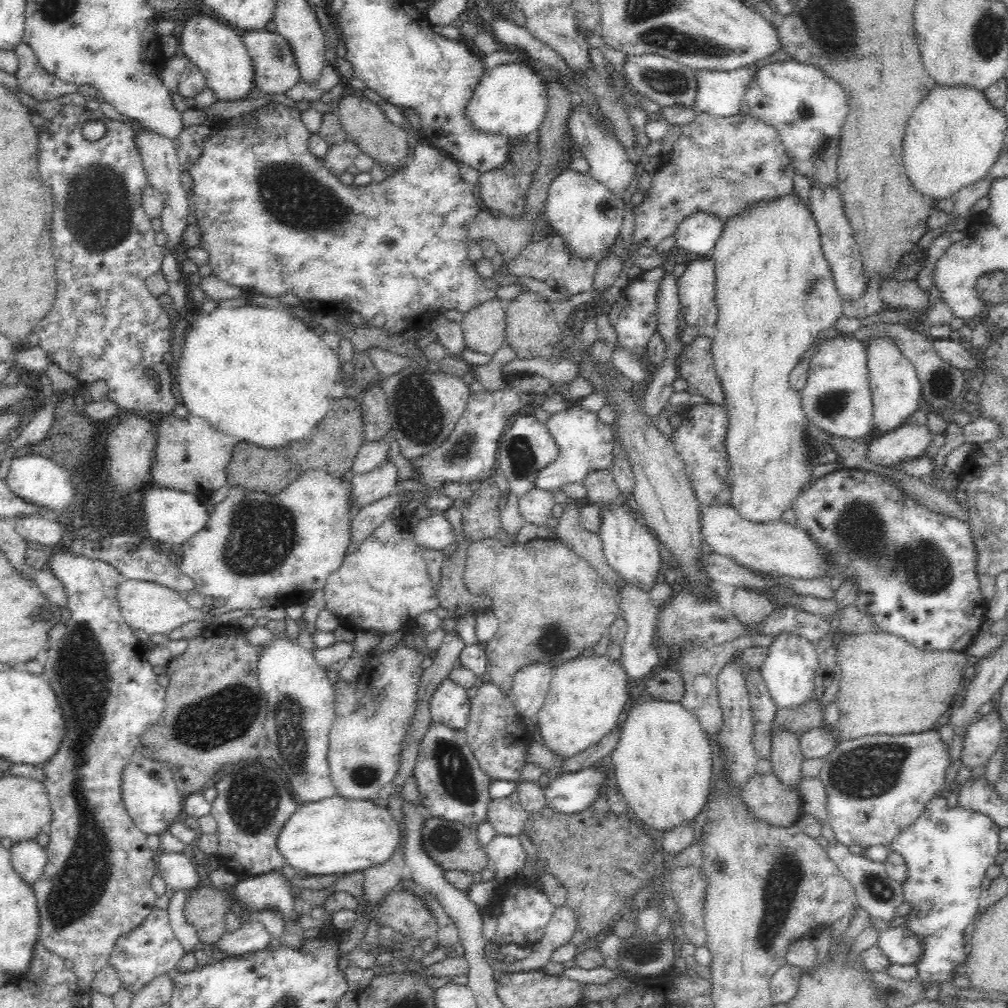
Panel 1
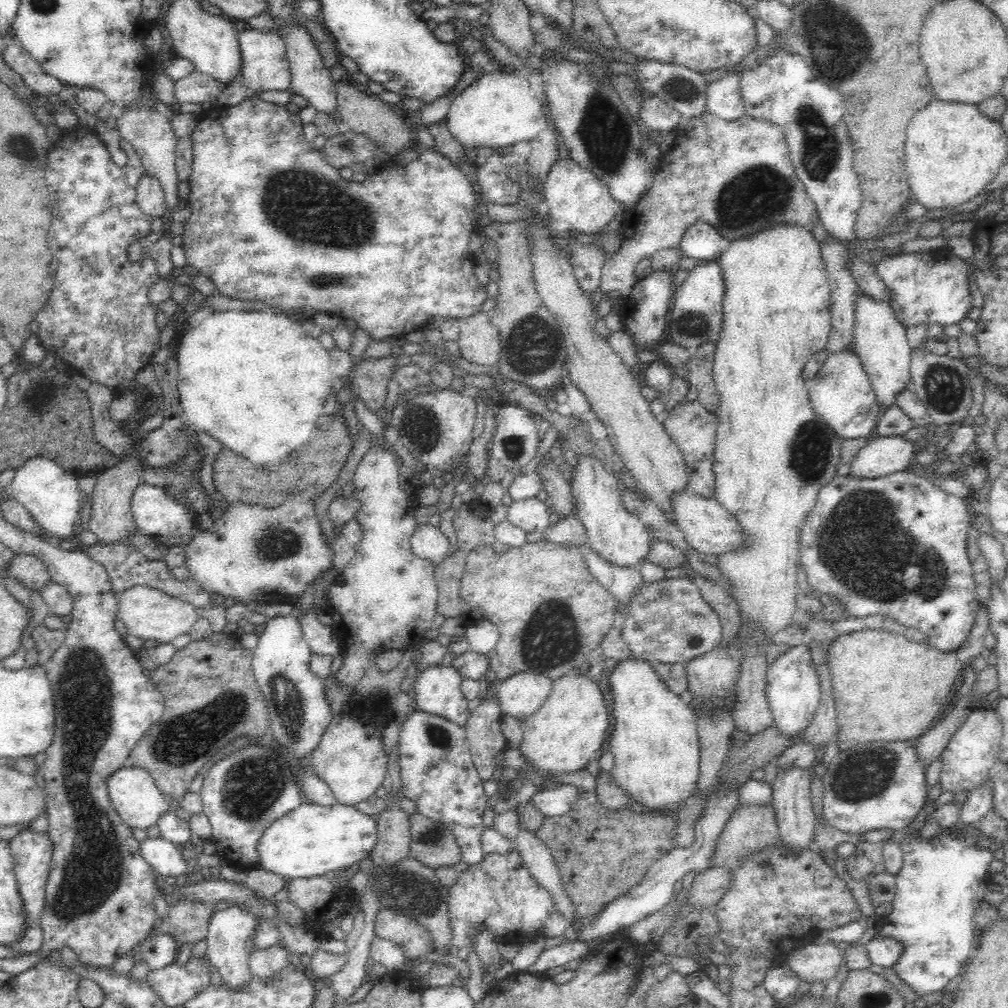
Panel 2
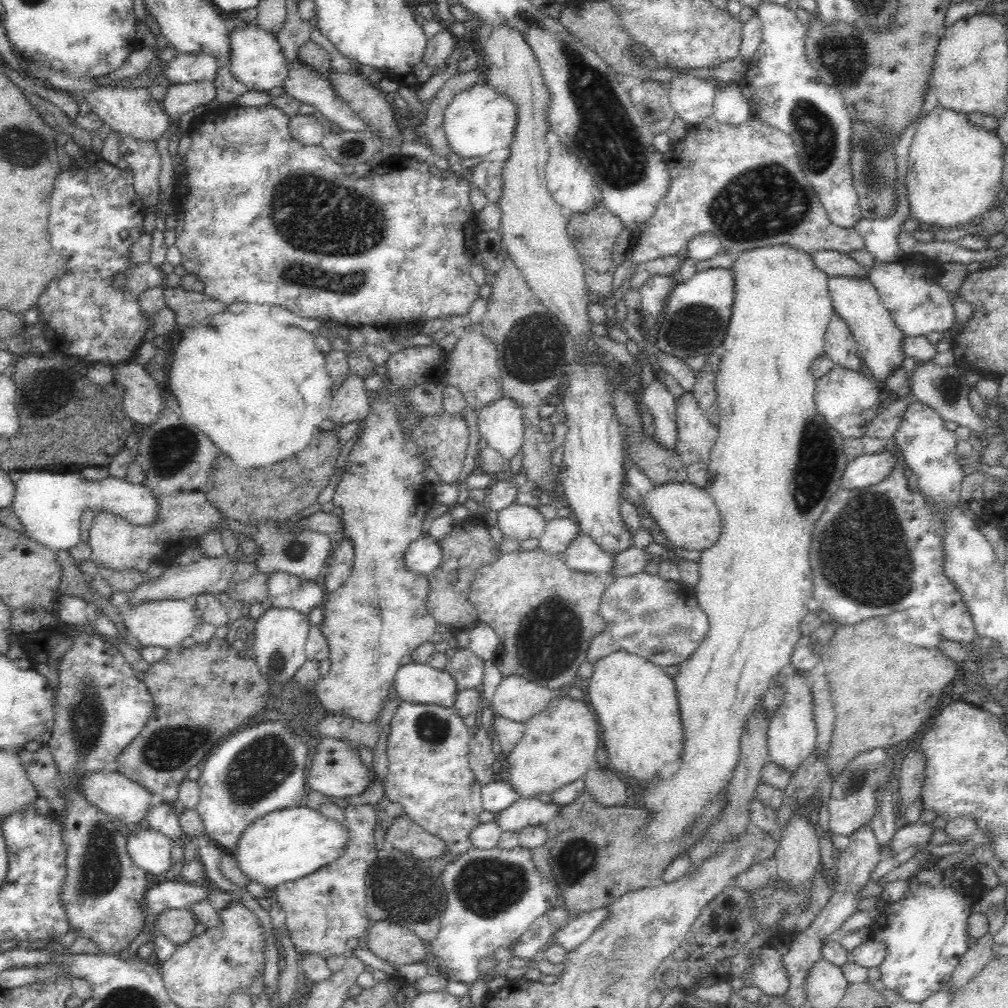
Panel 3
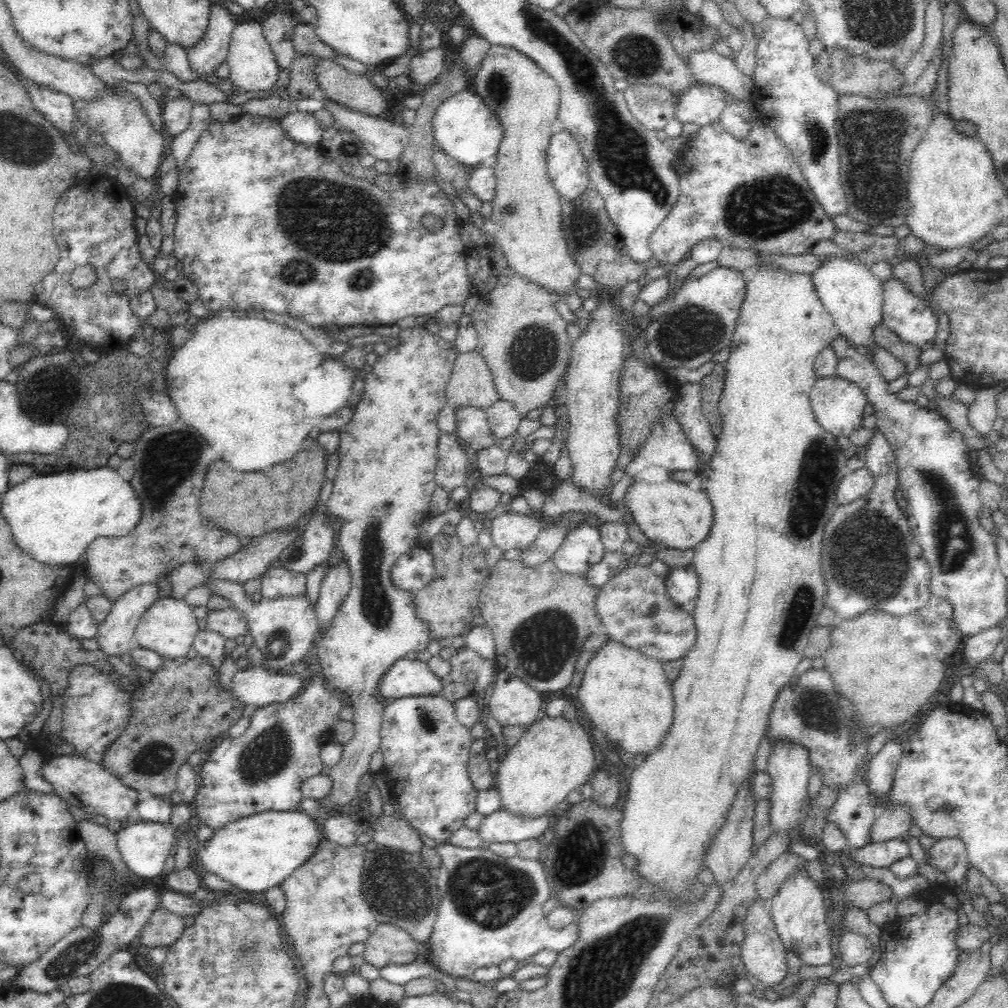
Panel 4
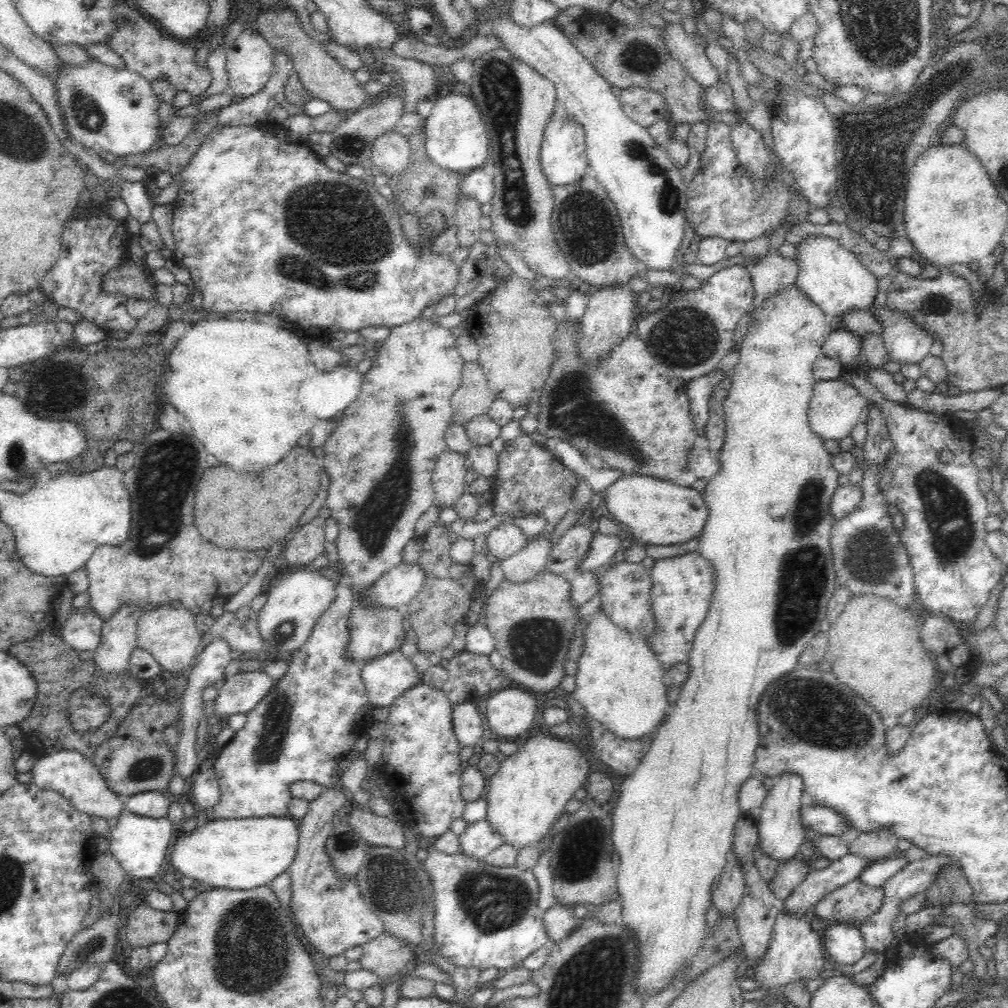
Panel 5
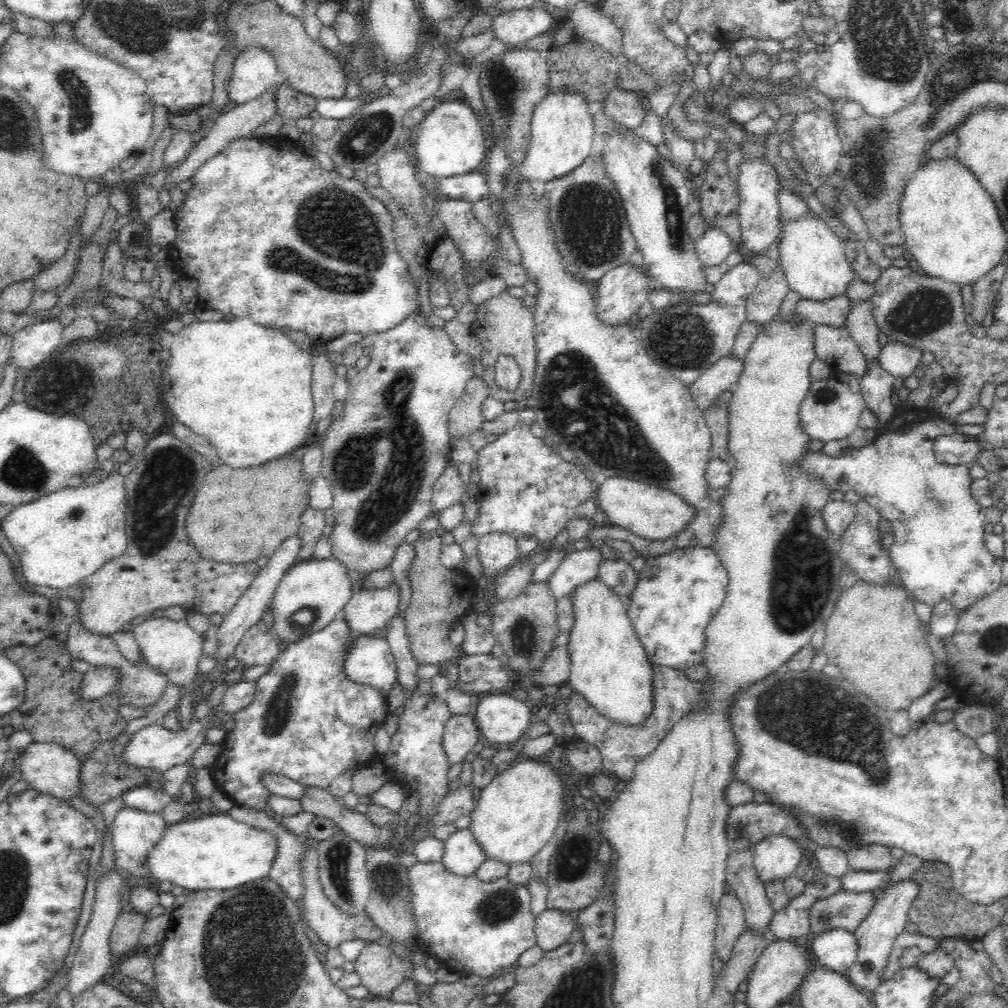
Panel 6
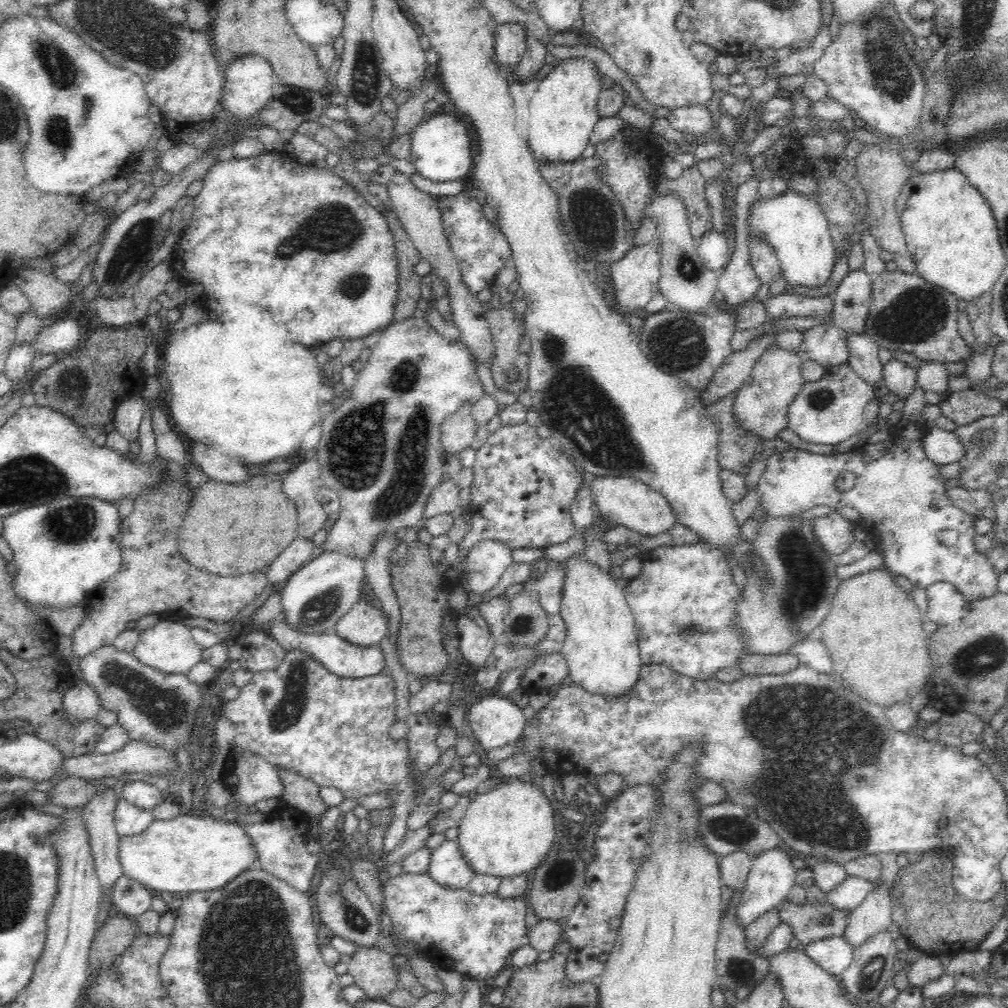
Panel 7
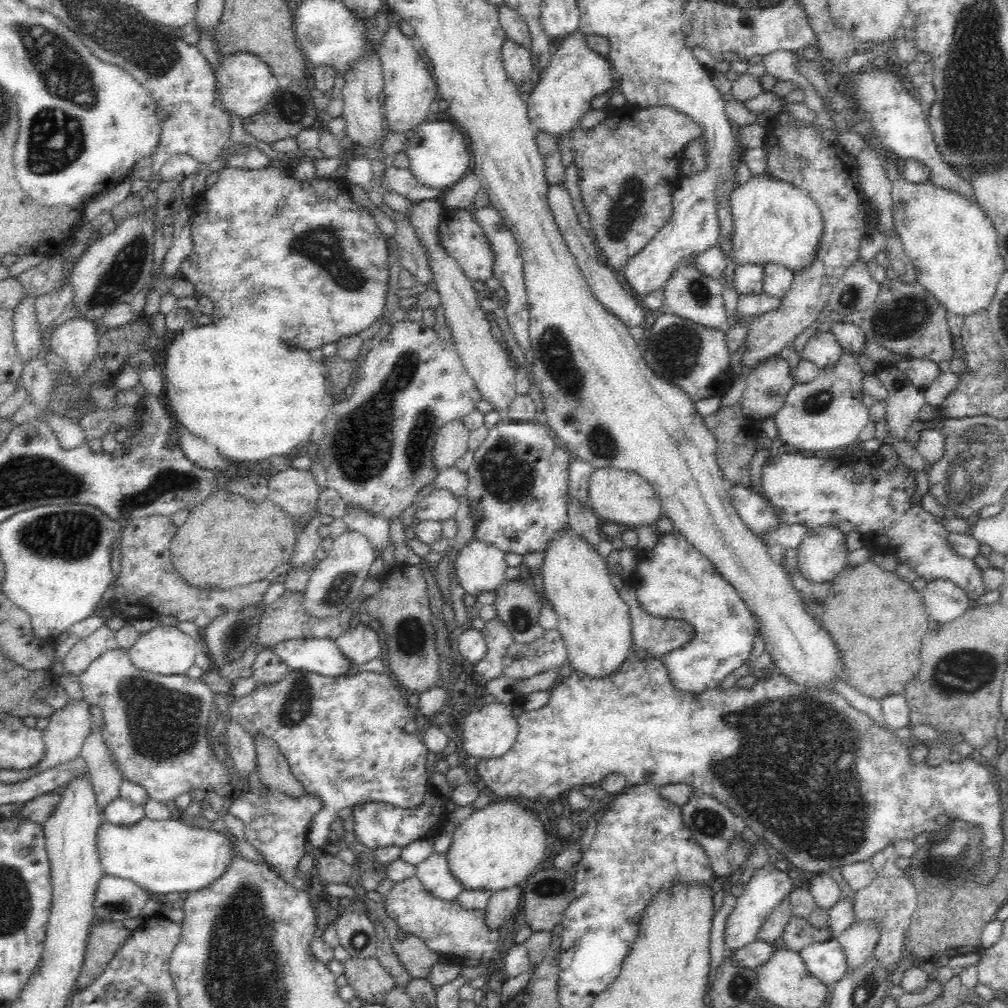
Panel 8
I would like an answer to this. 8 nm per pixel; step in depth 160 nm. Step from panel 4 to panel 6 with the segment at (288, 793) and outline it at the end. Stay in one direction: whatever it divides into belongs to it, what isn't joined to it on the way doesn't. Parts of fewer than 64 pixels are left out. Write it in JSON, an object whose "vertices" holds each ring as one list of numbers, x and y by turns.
{"vertices":[[340,611,336,618,326,628,322,628,318,632,311,632,304,635,304,638,292,643,288,643,284,646,282,652,277,656,276,660,269,666,268,671,258,678,254,684,254,692,252,692,252,698,246,706,232,712,228,717,234,721,233,728,227,732,224,741,222,742,222,750,219,752,217,759,212,764,212,774,216,784,219,788,233,801,236,806,242,808,254,808,256,810,264,810,266,806,266,798,270,796,270,791,260,783,260,777,264,772,274,772,296,782,302,783,305,786,314,786,326,789,328,784,332,782,337,776,342,773,350,773,350,776,362,767,369,765,376,757,379,756,375,749,375,734,386,720,386,716,389,714,387,697,382,691,374,689,374,687,368,684,354,683,349,680,348,675,344,673,344,654,348,652,348,648,352,646,356,638,356,634,351,632,348,623,344,621,343,611]]}

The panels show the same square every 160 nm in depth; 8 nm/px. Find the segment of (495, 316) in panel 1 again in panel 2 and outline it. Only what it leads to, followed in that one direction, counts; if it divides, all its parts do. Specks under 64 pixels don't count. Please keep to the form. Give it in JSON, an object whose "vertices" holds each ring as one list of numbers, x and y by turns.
{"vertices":[[478,311,460,318,458,344,459,356,480,366,496,366,500,356,500,333,490,323,489,312]]}

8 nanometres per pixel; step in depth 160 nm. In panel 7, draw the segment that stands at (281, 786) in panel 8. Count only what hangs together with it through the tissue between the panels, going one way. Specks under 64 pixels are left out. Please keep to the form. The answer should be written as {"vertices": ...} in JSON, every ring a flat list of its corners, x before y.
{"vertices":[[274,765,274,768,282,781,282,794,279,798,284,799,289,806,304,811,310,818,317,818,320,814,332,810,320,801,320,787,313,780,281,766]]}

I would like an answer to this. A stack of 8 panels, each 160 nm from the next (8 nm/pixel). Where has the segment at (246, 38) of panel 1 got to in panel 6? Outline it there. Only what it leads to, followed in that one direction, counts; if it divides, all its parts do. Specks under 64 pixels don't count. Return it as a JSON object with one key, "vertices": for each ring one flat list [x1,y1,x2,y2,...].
{"vertices":[[247,47,234,62,228,100,236,105,262,96,281,81,275,58,265,50]]}

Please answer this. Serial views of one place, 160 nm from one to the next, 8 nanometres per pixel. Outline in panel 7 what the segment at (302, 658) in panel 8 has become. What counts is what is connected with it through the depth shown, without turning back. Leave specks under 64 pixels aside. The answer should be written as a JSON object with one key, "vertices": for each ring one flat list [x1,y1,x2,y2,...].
{"vertices":[[278,615,276,619,270,621,266,630,273,639,276,639,276,642,278,642,284,651,302,651,308,653,310,657,320,661,320,664,328,669,330,673,342,678,353,679,355,681,377,680,380,670,385,668,384,656,379,645,362,647,350,644,335,632,322,634,298,632,284,623,282,615]]}

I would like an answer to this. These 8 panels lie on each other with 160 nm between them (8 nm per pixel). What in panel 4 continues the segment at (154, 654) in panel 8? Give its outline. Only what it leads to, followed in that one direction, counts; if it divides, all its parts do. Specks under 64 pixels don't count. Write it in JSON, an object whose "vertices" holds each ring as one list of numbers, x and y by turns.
{"vertices":[[173,597,156,599,140,617,134,636,138,646,157,652,163,660,176,660,187,656,193,640,199,631,199,624,192,606,184,599]]}

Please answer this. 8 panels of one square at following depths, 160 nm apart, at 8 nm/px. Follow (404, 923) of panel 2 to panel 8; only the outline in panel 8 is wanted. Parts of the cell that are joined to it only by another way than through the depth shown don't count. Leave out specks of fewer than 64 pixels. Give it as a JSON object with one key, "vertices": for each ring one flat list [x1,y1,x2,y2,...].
{"vertices":[[348,958,343,975,346,984,354,988,356,998,363,1002,381,1004,387,992,395,986,393,976,374,958]]}

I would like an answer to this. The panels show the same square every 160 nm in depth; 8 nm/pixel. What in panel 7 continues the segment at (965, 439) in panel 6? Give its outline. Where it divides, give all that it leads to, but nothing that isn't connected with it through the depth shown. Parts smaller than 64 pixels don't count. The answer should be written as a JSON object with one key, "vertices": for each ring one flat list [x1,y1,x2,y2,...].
{"vertices":[[930,427,928,432,920,438,927,460,933,464,942,465,953,464,960,461,964,456,964,446,958,441,953,432]]}

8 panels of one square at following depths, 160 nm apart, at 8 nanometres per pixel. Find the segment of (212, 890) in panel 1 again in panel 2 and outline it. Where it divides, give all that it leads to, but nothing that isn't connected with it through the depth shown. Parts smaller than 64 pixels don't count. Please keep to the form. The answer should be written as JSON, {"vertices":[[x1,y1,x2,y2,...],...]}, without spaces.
{"vertices":[[182,899,170,904,170,934,178,944,198,943,206,938,207,929,219,905,201,904]]}

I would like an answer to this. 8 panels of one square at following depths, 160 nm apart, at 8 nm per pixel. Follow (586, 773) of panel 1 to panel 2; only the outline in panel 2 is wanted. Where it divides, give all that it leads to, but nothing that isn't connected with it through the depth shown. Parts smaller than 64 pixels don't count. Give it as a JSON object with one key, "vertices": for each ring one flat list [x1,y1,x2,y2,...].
{"vertices":[[563,784,543,791,538,790,529,802,545,817,562,816,578,800,578,794,580,789,576,788,576,785]]}

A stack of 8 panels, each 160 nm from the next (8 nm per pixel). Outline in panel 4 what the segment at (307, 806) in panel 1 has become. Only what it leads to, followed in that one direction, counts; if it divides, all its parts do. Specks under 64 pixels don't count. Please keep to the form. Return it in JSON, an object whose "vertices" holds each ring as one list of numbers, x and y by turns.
{"vertices":[[264,811,232,820,220,830,214,830,212,838,198,842,191,855,193,862,200,861,204,871,229,882,233,891,244,894,265,892,281,885,298,865,314,854,320,842,318,838,320,829,316,821,304,811]]}

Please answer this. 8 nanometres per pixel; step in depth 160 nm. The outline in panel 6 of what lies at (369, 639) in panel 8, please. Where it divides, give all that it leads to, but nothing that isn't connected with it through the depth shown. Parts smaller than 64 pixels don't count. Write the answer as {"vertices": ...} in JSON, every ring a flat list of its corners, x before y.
{"vertices":[[365,585,343,608,344,621,356,635,376,634,398,612,398,585,372,589]]}

